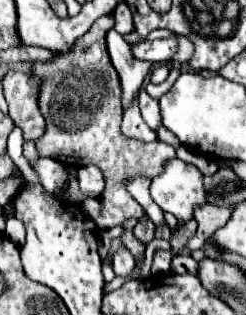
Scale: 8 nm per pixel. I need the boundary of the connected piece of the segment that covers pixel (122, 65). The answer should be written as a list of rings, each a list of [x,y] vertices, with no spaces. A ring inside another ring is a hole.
[[[109,30],[107,48],[109,48],[111,62],[119,74],[119,80],[121,80],[123,110],[127,110],[127,106],[131,106],[131,102],[135,102],[135,98],[143,86],[143,80],[149,74],[151,64],[133,58],[131,46],[123,40],[123,36],[117,30]]]

